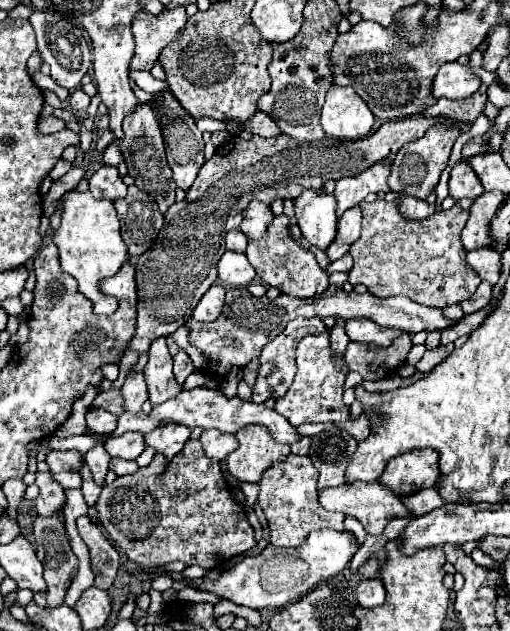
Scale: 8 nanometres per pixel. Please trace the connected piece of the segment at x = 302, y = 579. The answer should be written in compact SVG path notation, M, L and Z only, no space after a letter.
M316 530L310 532L308 540L300 548L276 548L268 544L258 556L246 556L232 568L224 570L218 580L208 580L194 584L192 588L212 592L234 604L262 610L262 608L282 608L302 596L306 596L316 584L334 578L356 554L358 544L352 532L336 530Z

